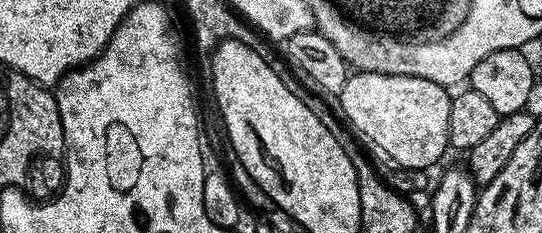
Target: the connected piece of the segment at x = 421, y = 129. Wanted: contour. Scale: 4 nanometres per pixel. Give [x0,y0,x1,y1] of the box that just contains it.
[337,71,452,171]

